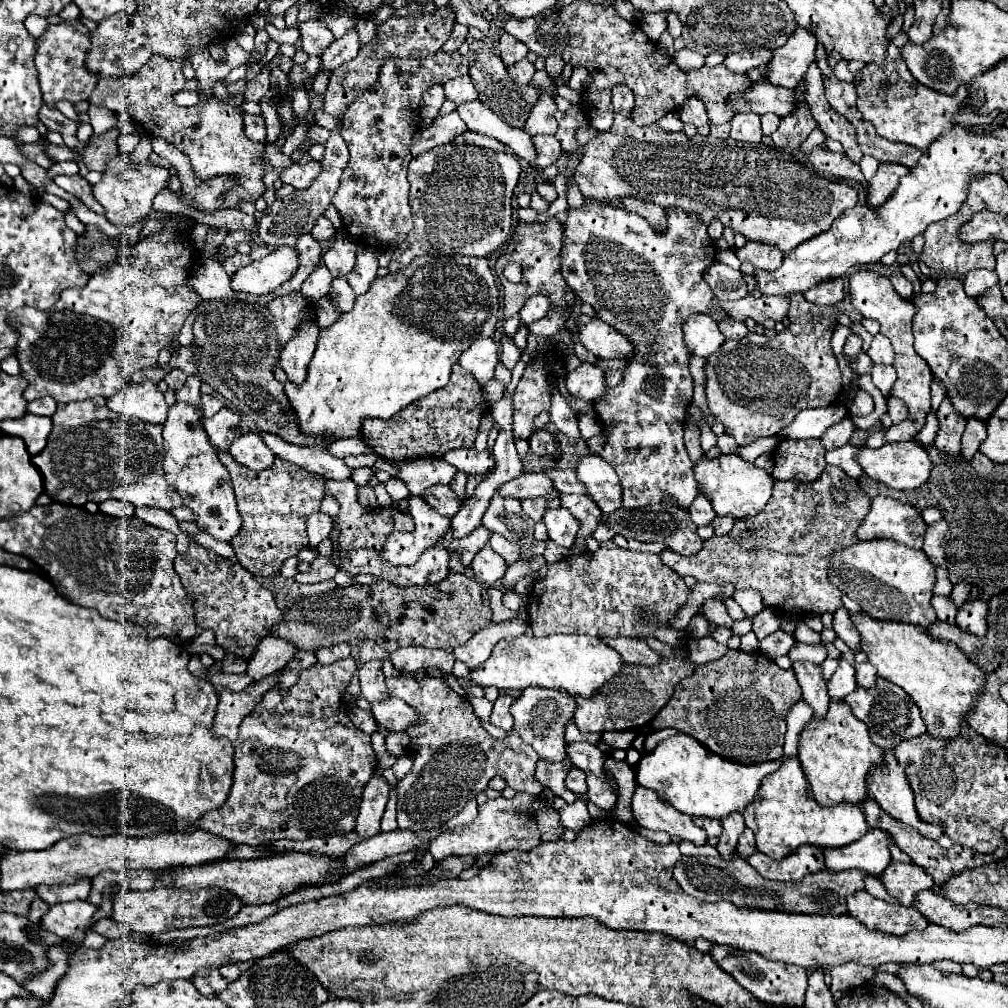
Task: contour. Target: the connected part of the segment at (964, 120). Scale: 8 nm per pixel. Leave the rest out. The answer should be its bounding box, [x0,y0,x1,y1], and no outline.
[856,43,998,149]

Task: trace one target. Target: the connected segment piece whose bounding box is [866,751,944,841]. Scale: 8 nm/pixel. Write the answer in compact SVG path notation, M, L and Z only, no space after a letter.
M892 751L884 753L886 769L872 769L868 775L868 791L878 801L878 805L896 821L910 825L920 831L926 839L938 841L944 835L944 829L940 825L924 823L914 807L914 795L906 781L906 775L902 773L902 767L898 765Z

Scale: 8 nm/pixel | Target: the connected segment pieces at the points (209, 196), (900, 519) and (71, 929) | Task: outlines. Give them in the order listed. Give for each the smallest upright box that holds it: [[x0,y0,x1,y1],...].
[[152,138,238,213],[856,495,924,549],[40,901,98,943]]

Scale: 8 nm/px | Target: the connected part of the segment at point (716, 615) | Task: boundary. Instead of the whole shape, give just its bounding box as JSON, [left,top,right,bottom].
[700,599,732,627]

